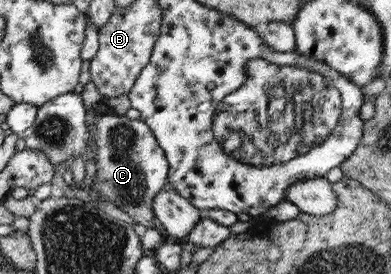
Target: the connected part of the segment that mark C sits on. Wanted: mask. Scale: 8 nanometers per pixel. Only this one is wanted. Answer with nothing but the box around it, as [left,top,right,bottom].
[85,112,167,228]

